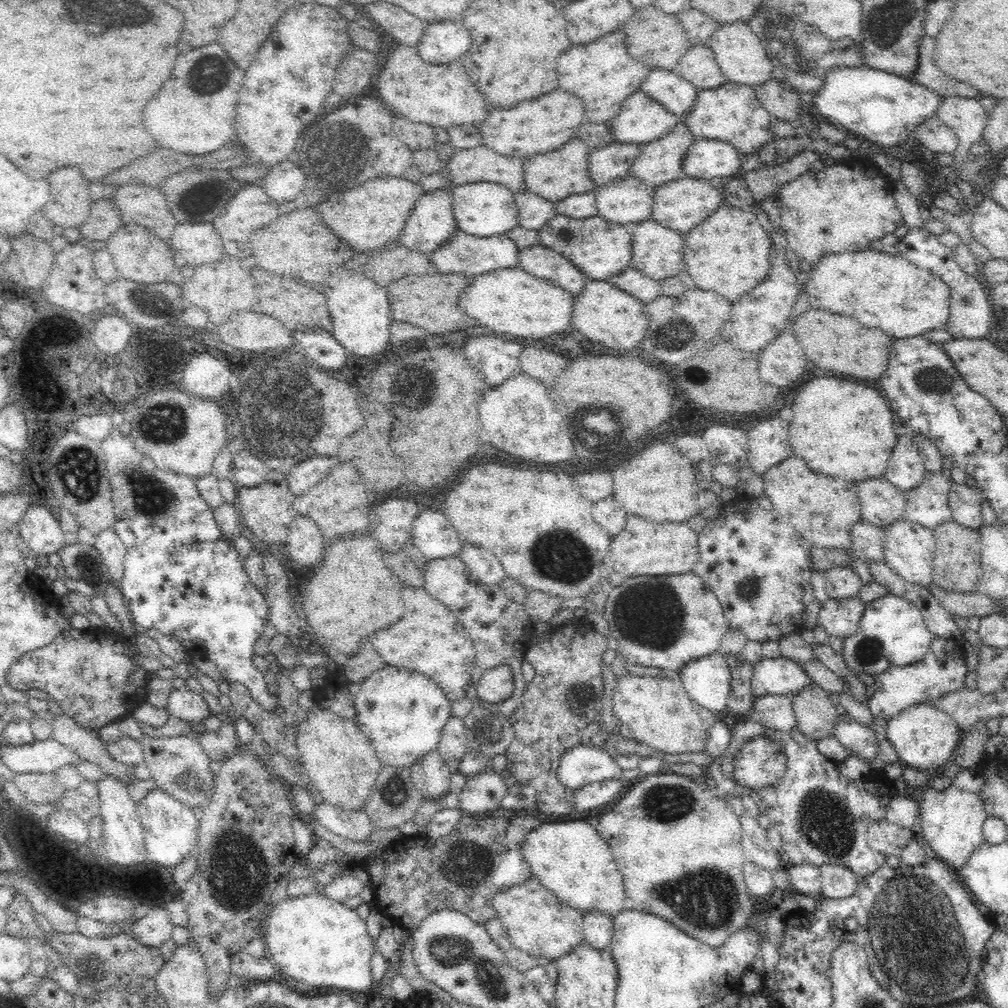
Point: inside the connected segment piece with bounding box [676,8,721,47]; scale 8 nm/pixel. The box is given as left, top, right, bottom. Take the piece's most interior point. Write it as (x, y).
(698, 27)

